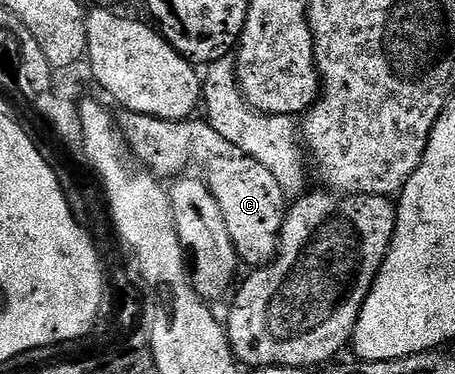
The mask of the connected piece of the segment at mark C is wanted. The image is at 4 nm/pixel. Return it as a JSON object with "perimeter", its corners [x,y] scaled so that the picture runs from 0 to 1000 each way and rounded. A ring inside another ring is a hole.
{"perimeter":[[[281,305],[275,318],[275,326],[273,318],[268,326],[268,345],[279,398],[288,409],[292,401],[299,409],[297,430],[319,455],[334,457],[345,476],[376,479],[398,460],[411,457],[404,452],[420,433],[431,444],[451,444],[457,452],[457,465],[453,463],[457,500],[466,505],[488,556],[488,588],[497,588],[505,642],[519,666],[519,687],[534,709],[538,701],[545,717],[569,717],[607,687],[607,666],[615,660],[615,612],[629,570],[629,532],[611,481],[602,481],[602,471],[593,471],[591,455],[576,449],[576,439],[567,439],[567,428],[541,417],[541,406],[532,406],[532,396],[523,396],[514,385],[505,385],[505,374],[479,364],[479,353],[470,353],[470,342],[453,321],[367,326],[319,305]]]}

